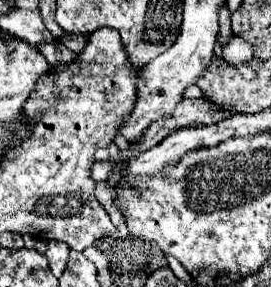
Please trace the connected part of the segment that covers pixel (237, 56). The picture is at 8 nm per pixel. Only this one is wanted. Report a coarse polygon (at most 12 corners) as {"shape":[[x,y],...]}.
{"shape":[[231,36],[223,58],[231,64],[249,62],[253,46]]}

